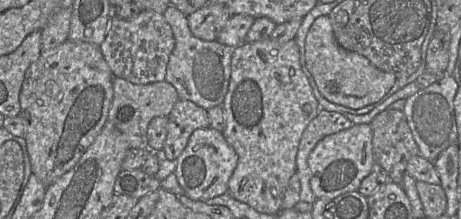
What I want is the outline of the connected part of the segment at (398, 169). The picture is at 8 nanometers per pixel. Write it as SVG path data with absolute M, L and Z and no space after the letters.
M388 108L370 123L374 162L382 166L392 181L402 186L408 161L420 154L406 115Z

